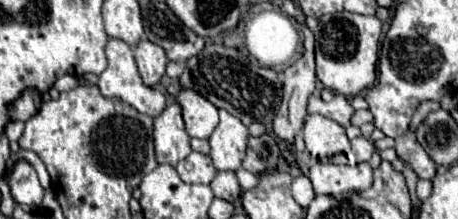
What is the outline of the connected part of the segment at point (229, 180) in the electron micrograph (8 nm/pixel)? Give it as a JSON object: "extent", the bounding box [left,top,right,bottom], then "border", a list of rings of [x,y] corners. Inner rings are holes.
{"extent":[211,171,241,201],"border":[[[219,171],[217,177],[211,181],[211,189],[215,191],[215,197],[225,201],[235,201],[241,195],[239,181],[231,171]]]}

